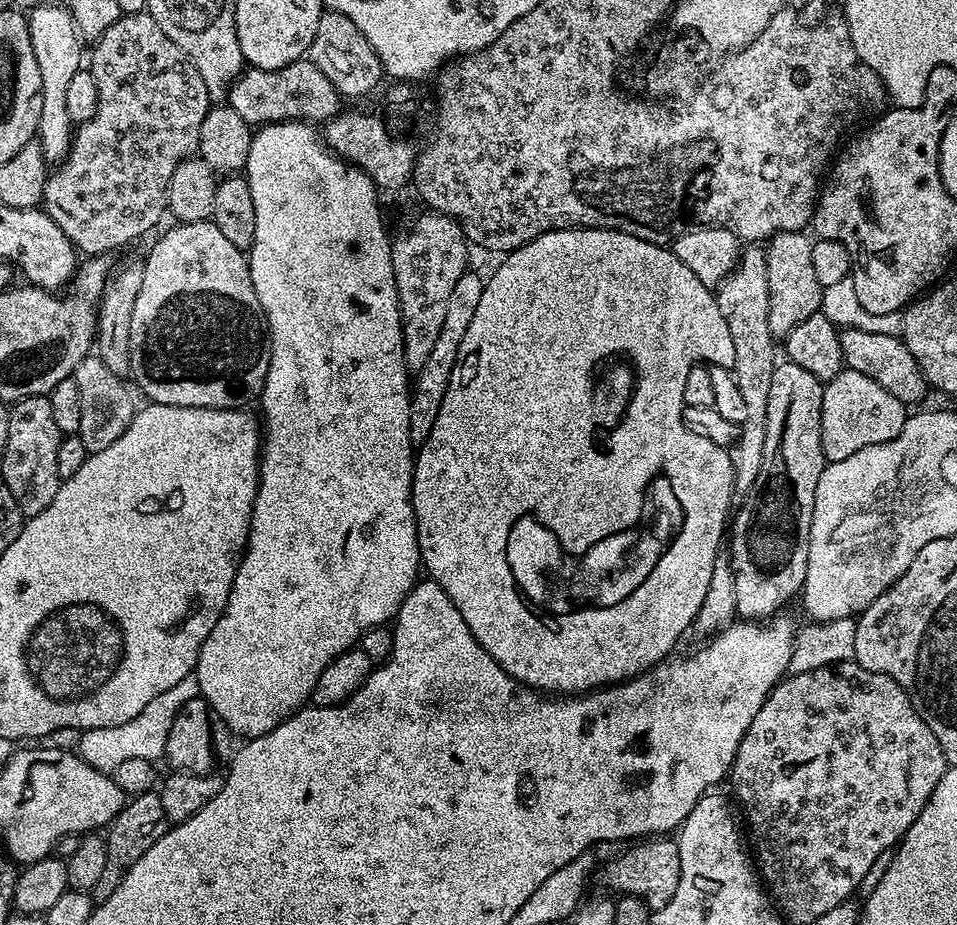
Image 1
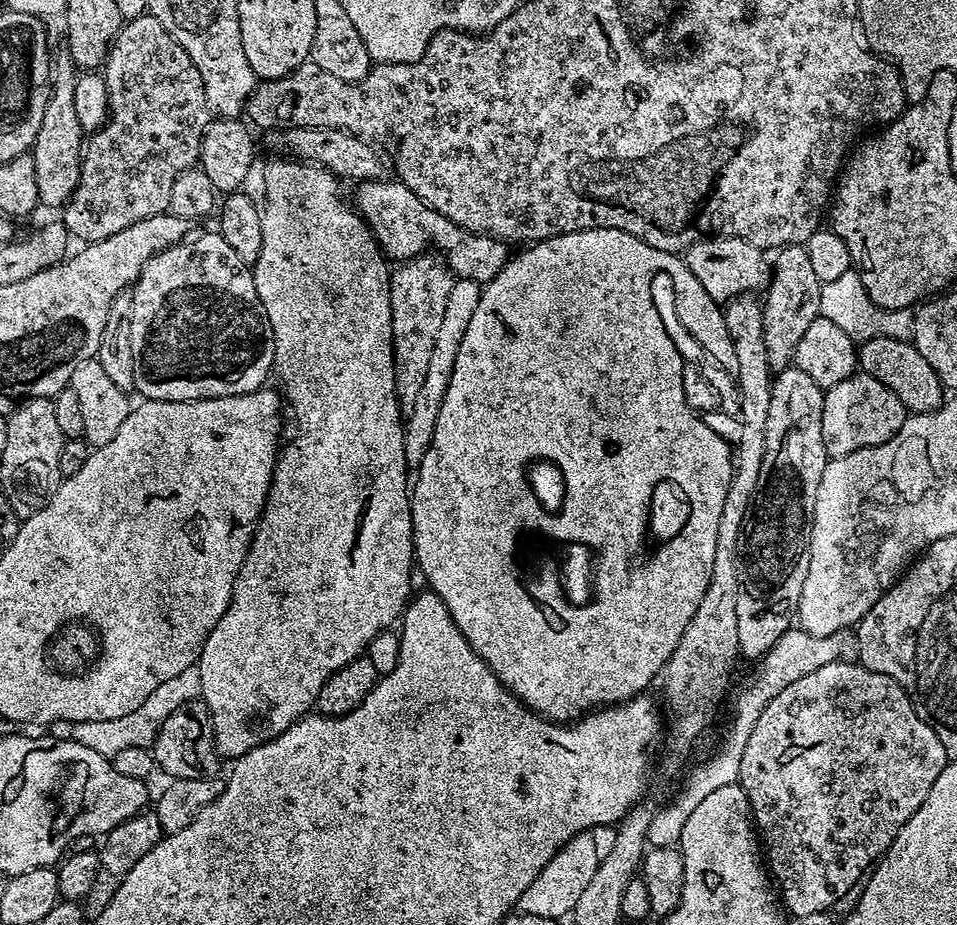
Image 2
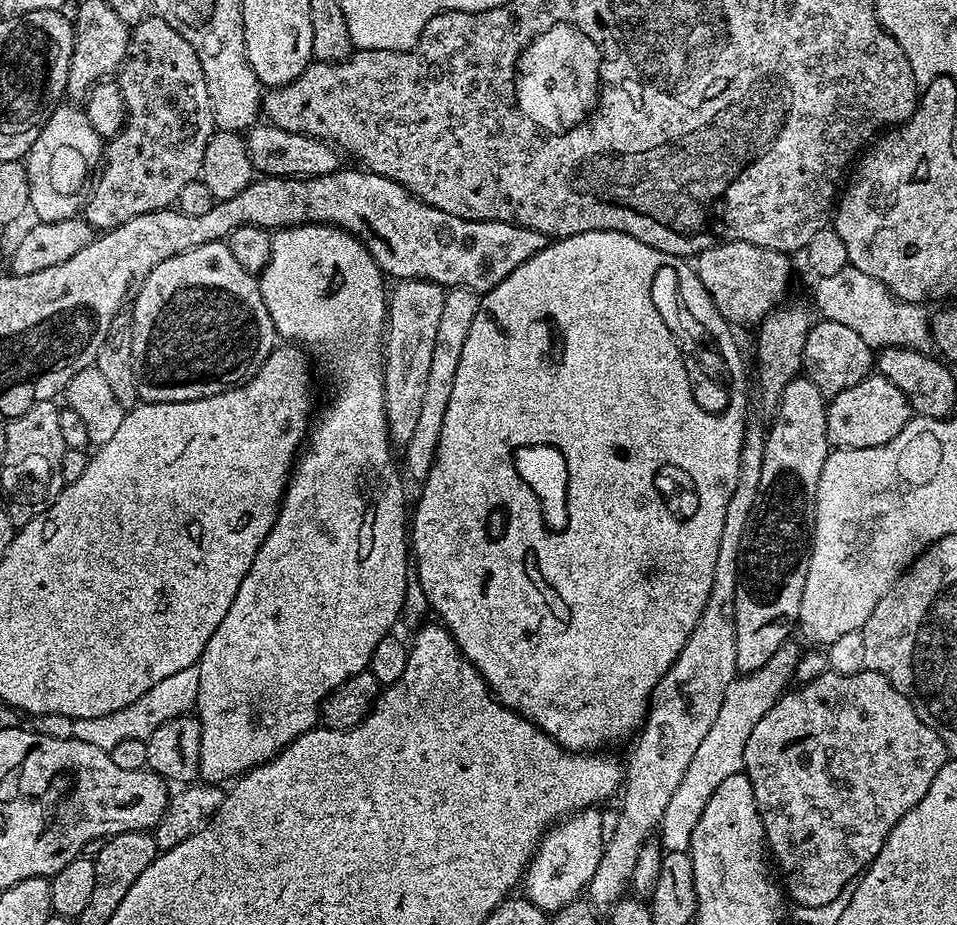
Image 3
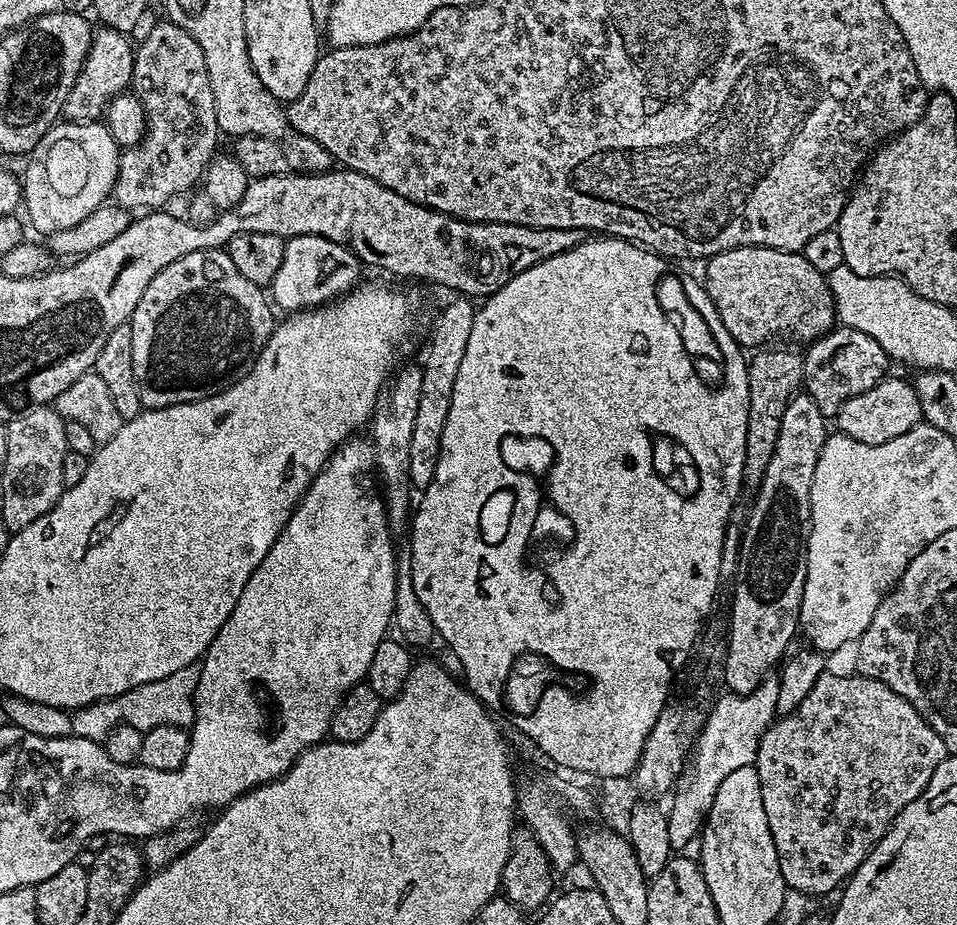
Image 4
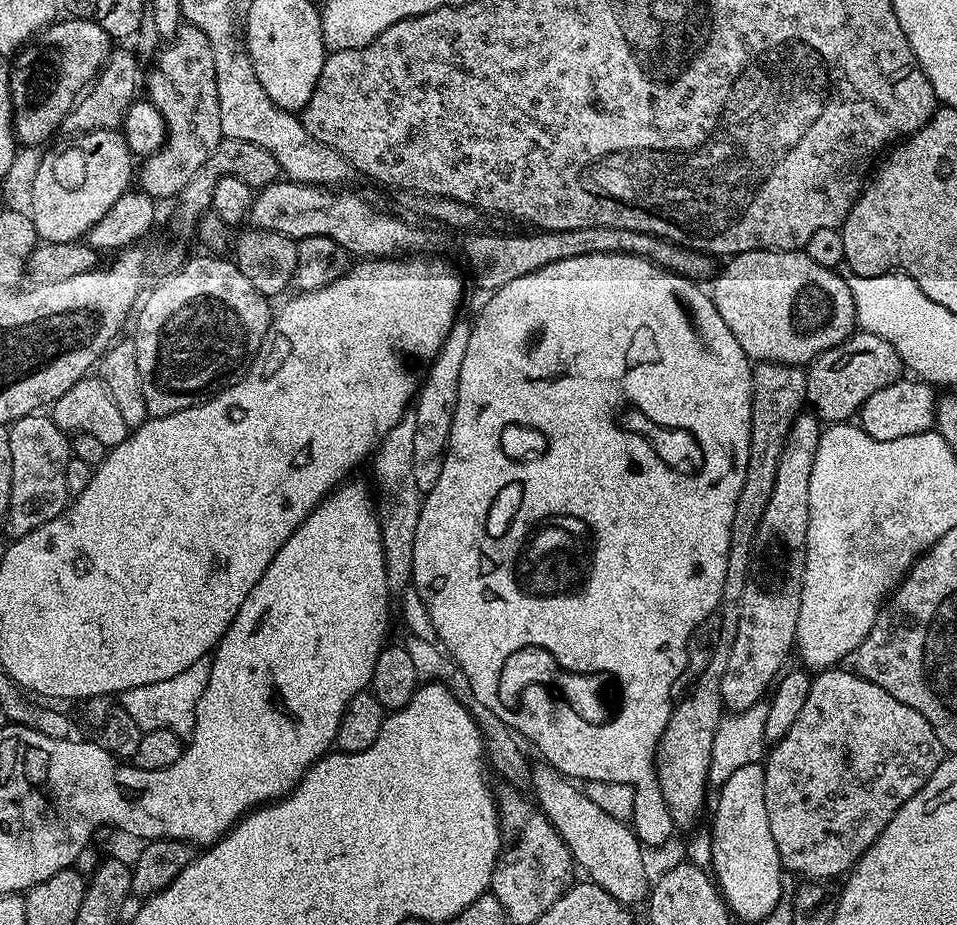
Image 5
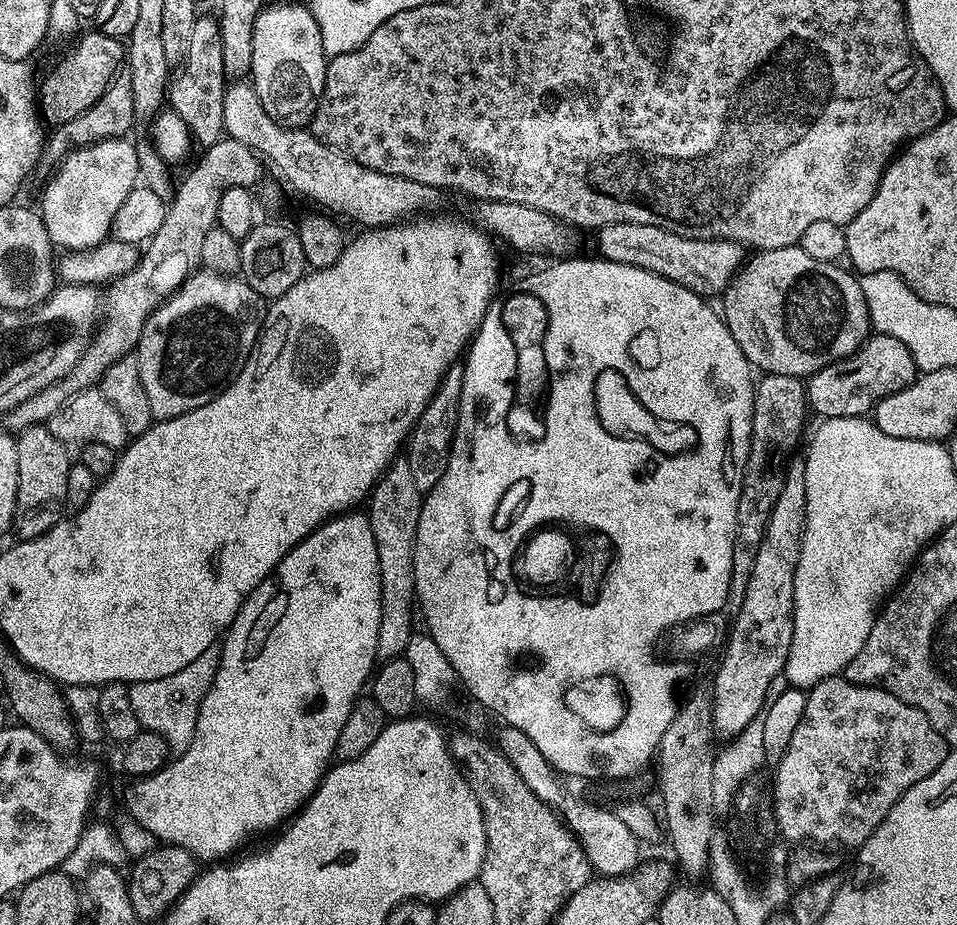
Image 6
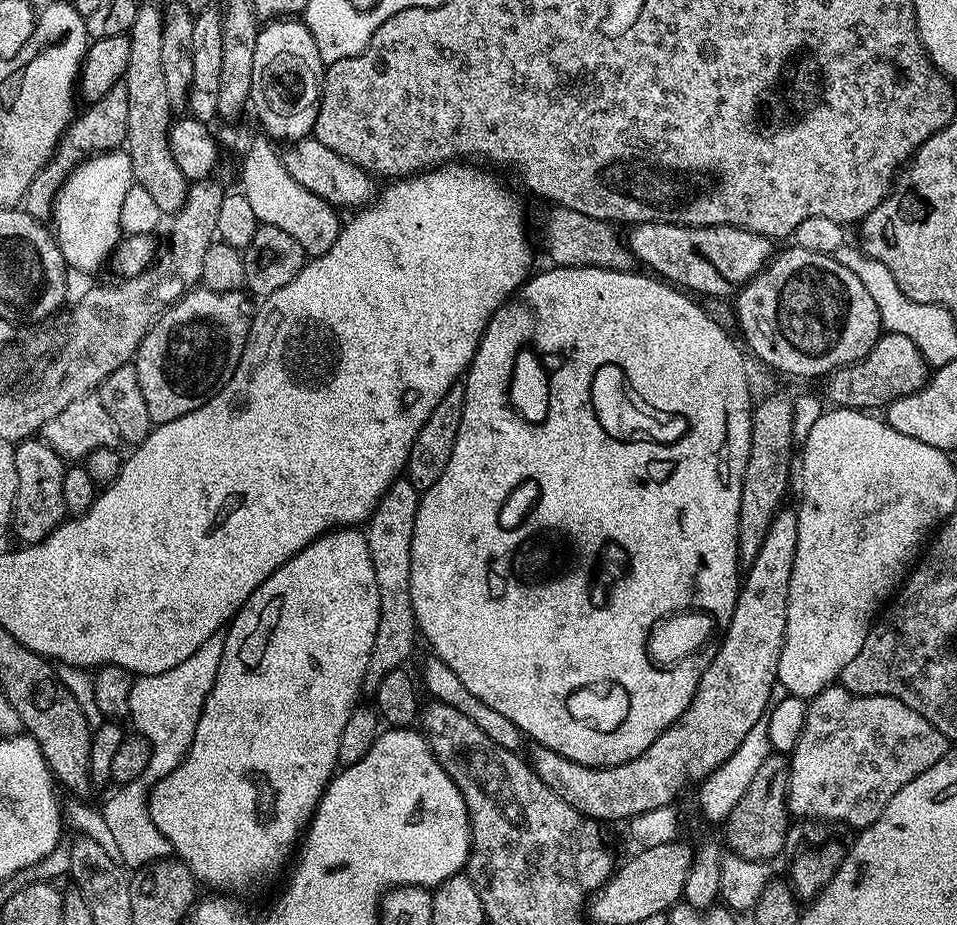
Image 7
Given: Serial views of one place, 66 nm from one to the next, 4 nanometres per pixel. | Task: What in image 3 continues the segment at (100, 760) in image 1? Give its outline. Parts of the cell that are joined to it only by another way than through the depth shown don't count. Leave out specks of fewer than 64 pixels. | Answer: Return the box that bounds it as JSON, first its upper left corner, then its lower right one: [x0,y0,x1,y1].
[75,664,199,742]

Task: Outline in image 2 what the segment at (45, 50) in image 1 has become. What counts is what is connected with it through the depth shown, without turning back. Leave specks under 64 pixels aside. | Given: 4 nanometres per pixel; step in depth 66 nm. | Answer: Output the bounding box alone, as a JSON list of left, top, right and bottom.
[30,54,86,209]

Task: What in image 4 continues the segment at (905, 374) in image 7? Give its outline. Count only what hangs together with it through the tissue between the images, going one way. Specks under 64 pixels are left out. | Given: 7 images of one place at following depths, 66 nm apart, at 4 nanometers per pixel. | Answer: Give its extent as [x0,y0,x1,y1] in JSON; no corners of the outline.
[803,326,890,418]

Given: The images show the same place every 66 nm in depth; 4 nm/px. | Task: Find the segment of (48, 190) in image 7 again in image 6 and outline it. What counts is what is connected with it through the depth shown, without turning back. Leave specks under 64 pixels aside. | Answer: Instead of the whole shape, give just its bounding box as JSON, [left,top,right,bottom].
[34,74,137,182]

